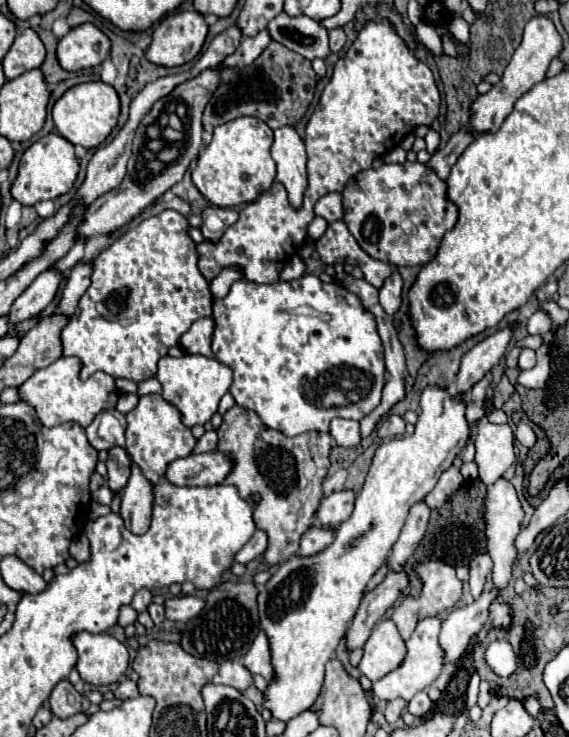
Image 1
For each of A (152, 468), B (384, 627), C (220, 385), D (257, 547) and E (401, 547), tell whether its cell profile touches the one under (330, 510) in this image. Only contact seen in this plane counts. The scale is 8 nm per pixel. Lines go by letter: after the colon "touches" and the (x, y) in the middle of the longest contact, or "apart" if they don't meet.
A: apart
B: apart
C: apart
D: apart
E: apart

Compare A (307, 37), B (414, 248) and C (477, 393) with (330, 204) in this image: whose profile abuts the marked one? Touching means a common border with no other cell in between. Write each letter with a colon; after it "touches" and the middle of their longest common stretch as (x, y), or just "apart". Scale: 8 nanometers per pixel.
A: apart
B: touches (342, 206)
C: apart

